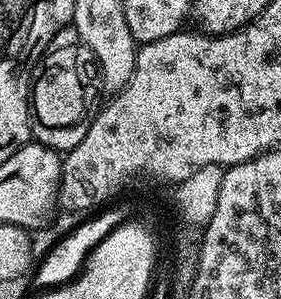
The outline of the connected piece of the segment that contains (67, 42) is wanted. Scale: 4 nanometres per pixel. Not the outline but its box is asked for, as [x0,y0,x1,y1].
[29,27,101,155]

